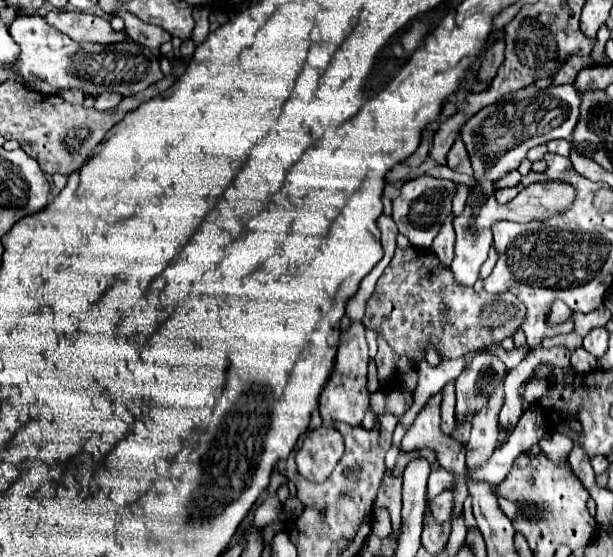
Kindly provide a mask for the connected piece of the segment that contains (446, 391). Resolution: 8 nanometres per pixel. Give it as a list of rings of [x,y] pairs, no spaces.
[[[454,381],[446,383],[446,387],[442,389],[440,423],[442,423],[442,431],[446,435],[454,433],[454,429],[456,429],[456,419],[454,419]]]

